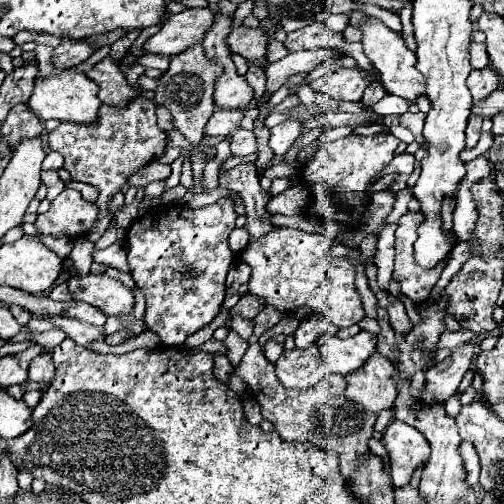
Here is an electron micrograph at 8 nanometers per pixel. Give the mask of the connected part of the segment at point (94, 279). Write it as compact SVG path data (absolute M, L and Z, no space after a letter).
M71 275L69 277L69 291L75 301L85 301L105 315L125 315L133 309L133 293L117 279L101 275Z

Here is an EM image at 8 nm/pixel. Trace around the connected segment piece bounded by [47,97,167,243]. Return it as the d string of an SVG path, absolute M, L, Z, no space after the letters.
M139 97L139 101L133 101L133 105L127 105L127 109L111 109L107 105L101 105L99 111L99 125L93 127L81 127L81 125L59 125L47 135L47 143L51 151L57 151L65 159L65 169L71 173L75 181L89 183L99 189L99 215L95 225L91 227L91 233L87 233L89 241L97 241L105 229L109 227L113 213L109 209L111 197L121 191L121 187L127 183L127 177L145 167L147 163L155 161L165 153L167 137L157 127L157 115L155 115L155 103Z

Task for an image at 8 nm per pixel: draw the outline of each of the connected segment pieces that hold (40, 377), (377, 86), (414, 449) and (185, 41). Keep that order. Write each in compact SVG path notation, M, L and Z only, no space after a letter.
M51 353L37 355L29 365L29 379L31 381L43 381L49 385L53 379L53 373L55 373L55 367L51 361Z
M379 81L371 83L364 91L362 102L365 105L373 106L387 94L385 88Z
M391 421L383 433L383 447L391 463L393 487L405 487L417 467L423 467L429 457L429 445L417 429L401 421Z
M185 9L177 15L169 15L163 29L159 29L147 43L147 53L175 55L187 47L201 43L205 33L213 25L211 9Z

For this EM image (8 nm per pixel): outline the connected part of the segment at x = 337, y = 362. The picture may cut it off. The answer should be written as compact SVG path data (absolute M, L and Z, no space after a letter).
M359 331L355 337L339 339L337 335L325 333L323 337L315 339L315 345L321 351L321 357L327 361L333 373L351 373L367 361L367 357L377 347L377 337L369 331Z

